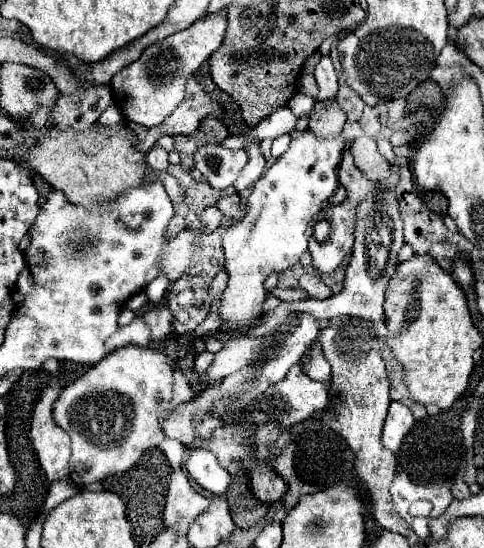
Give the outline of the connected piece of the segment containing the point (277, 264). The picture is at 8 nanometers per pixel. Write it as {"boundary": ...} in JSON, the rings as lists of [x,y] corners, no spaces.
{"boundary":[[[309,129],[301,133],[303,135],[291,139],[289,149],[255,183],[245,217],[223,233],[225,271],[229,275],[227,289],[219,303],[223,331],[247,331],[257,325],[255,321],[261,319],[261,305],[267,297],[263,281],[271,273],[285,271],[299,263],[299,257],[307,251],[307,225],[315,213],[329,205],[329,197],[339,185],[337,165],[345,149],[343,135],[321,139]]]}

